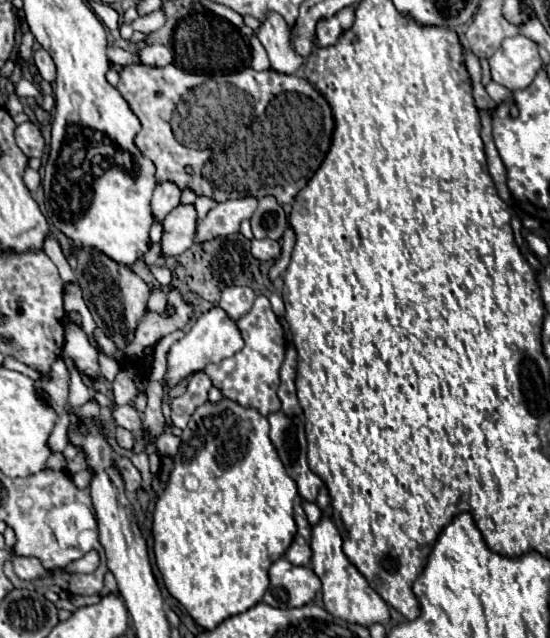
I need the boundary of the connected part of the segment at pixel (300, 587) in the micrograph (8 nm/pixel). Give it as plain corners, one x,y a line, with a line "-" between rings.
279,558
269,570
271,584
263,596
263,602
275,608
297,608
309,604
321,588
321,580
307,566
295,566
285,558

